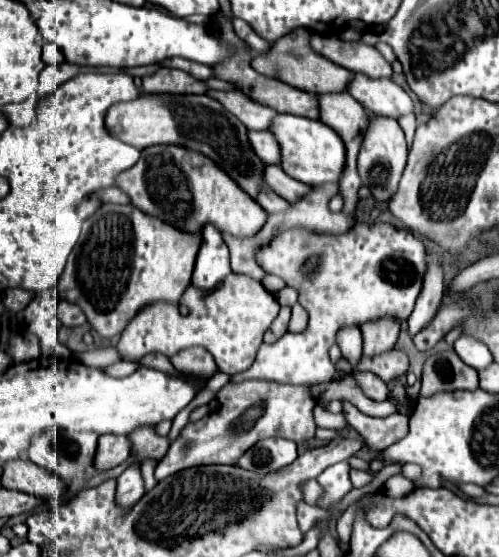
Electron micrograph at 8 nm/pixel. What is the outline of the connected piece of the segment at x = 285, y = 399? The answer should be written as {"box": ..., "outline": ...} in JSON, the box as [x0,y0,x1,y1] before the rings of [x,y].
{"box":[155,380,317,482],"outline":[[[243,380],[225,384],[217,396],[221,408],[215,412],[215,418],[201,418],[199,422],[189,422],[179,438],[169,446],[163,460],[159,460],[155,468],[157,482],[191,466],[199,464],[237,464],[243,452],[251,448],[255,442],[271,436],[287,438],[287,440],[309,440],[315,436],[315,420],[313,408],[317,406],[311,384],[279,384],[273,380]]]}

